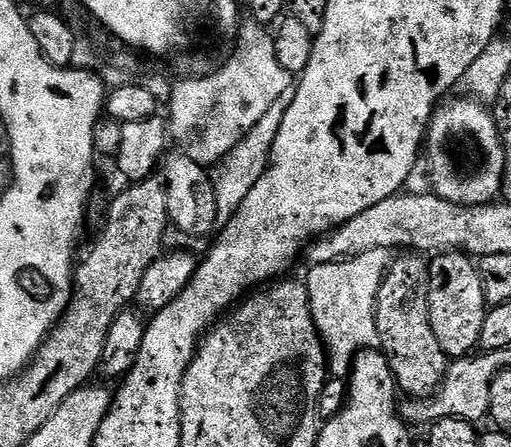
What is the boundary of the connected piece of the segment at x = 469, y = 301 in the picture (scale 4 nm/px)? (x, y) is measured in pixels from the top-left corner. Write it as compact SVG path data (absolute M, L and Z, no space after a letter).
M444 252L436 255L427 269L427 293L429 294L429 318L433 326L433 334L437 334L441 342L441 350L445 350L451 358L474 353L479 348L481 326L489 311L476 261L462 252Z

